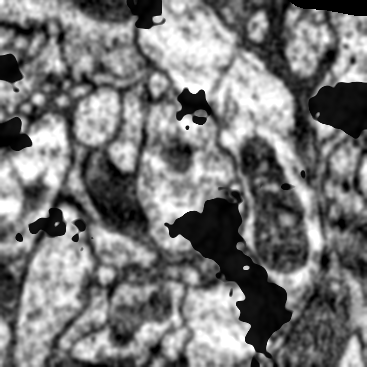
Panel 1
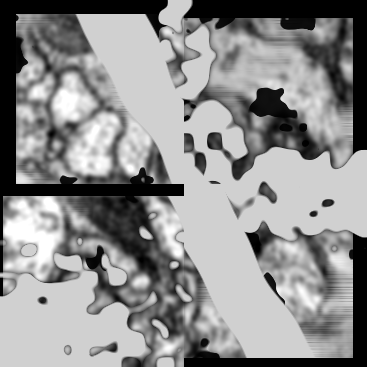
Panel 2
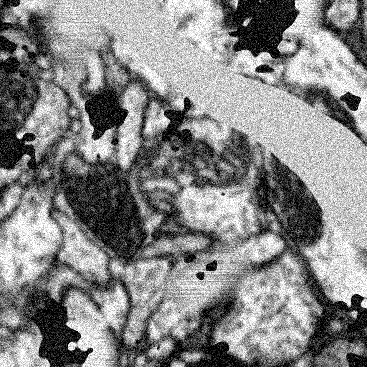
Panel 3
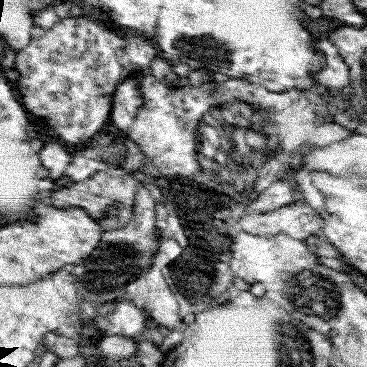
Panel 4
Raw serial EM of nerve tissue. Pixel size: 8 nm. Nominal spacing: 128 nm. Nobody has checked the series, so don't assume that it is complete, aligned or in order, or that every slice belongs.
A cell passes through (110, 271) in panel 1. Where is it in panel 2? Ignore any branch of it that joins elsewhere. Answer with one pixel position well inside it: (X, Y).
(142, 280)

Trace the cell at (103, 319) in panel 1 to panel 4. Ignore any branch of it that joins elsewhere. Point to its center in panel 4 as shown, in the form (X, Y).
(110, 200)

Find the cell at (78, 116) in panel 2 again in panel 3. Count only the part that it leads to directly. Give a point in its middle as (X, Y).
(92, 60)

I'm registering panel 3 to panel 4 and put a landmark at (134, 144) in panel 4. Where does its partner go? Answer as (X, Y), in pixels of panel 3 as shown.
(205, 246)

